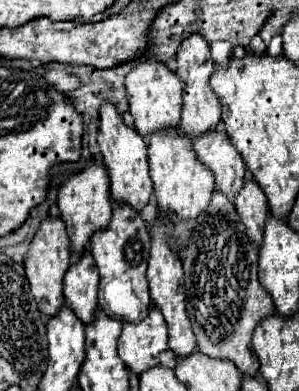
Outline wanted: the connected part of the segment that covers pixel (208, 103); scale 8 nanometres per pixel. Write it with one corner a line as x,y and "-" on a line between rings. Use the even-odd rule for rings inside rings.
193,34
185,38
177,52
177,76
183,82
183,114
181,114
181,130
189,138
197,138
205,132
211,132
221,122
221,104
209,86
209,78
213,74
215,62
209,52
209,44
203,36

